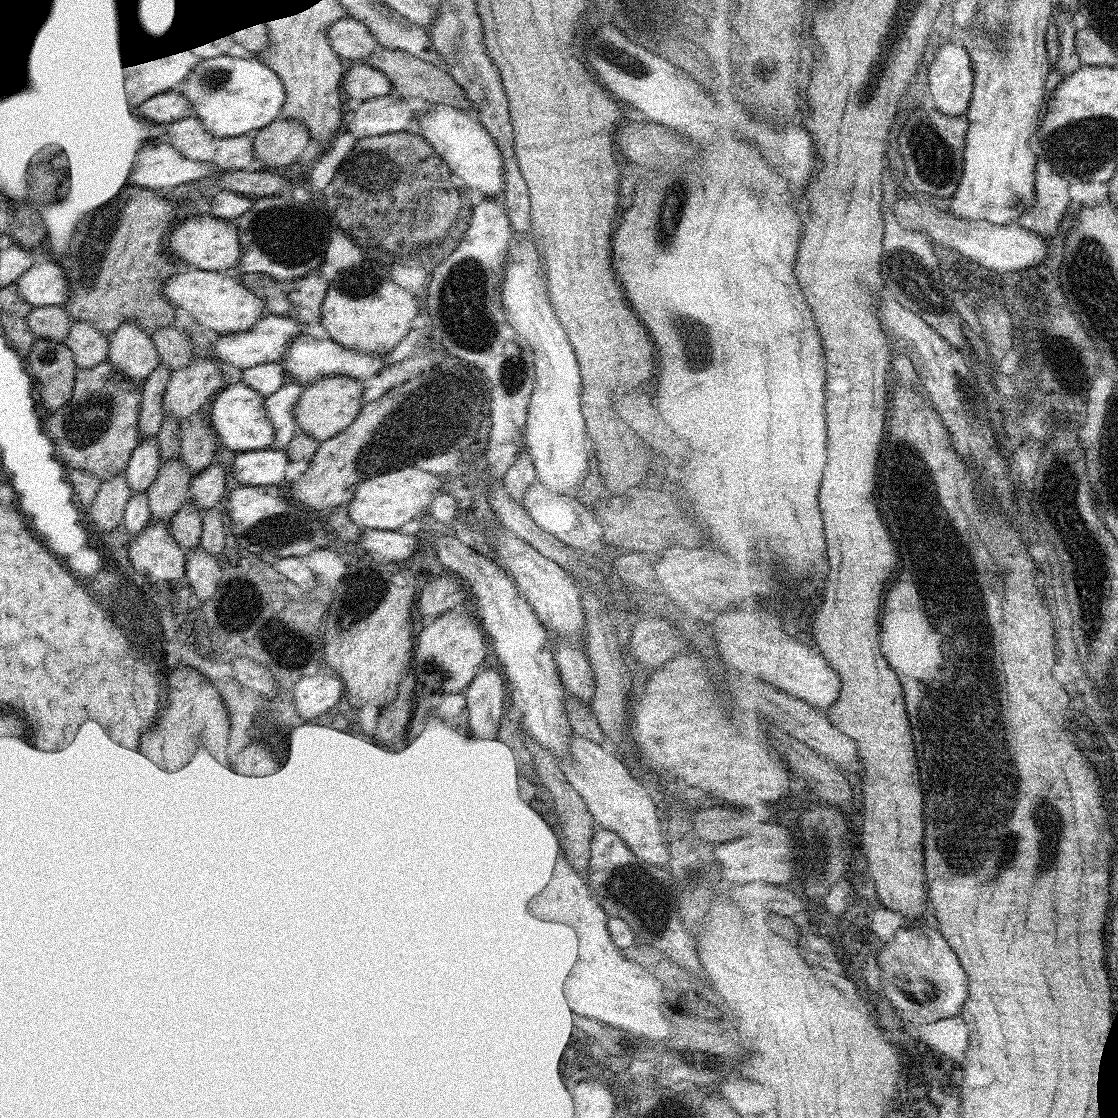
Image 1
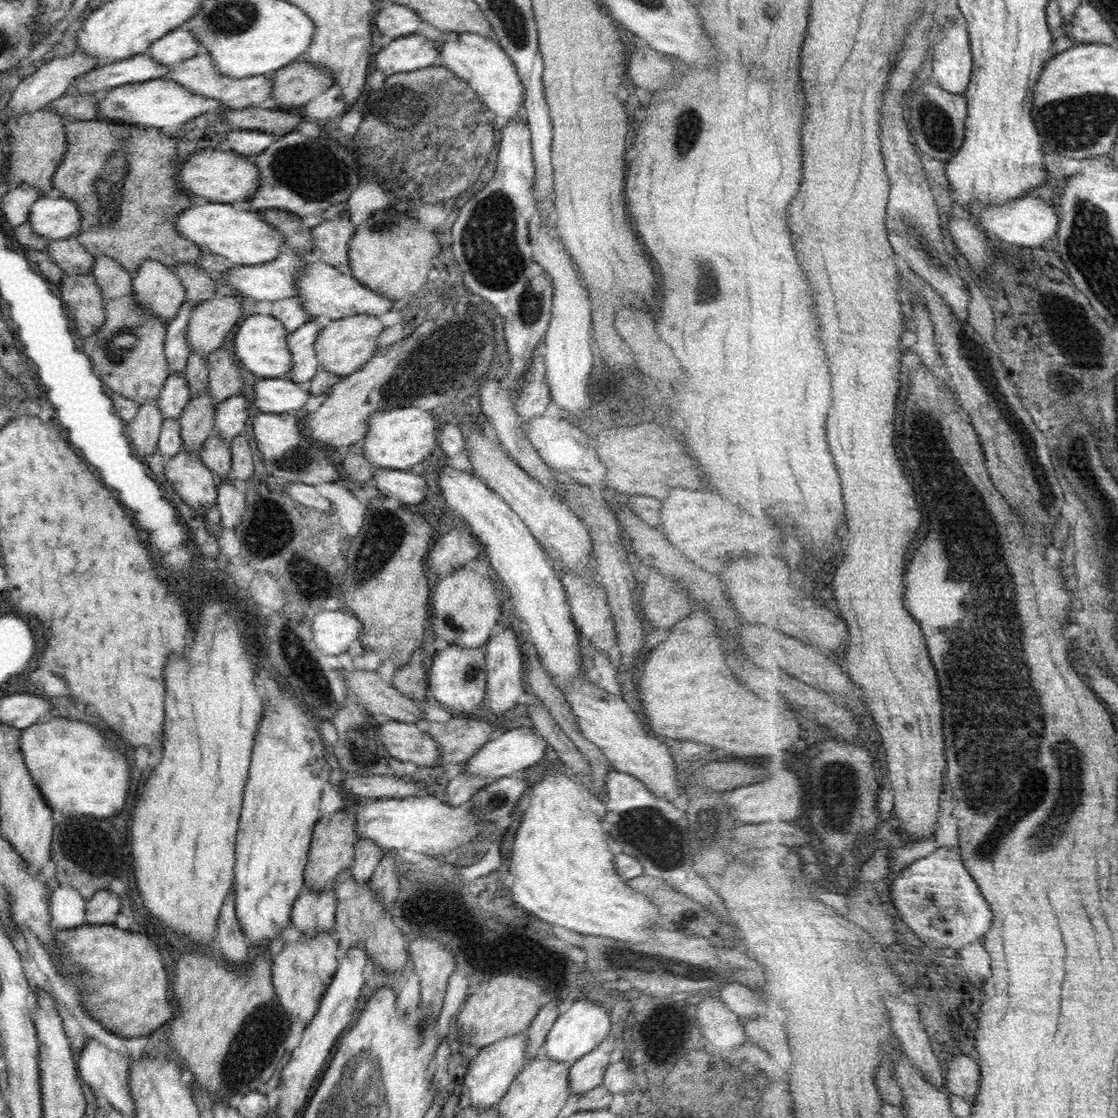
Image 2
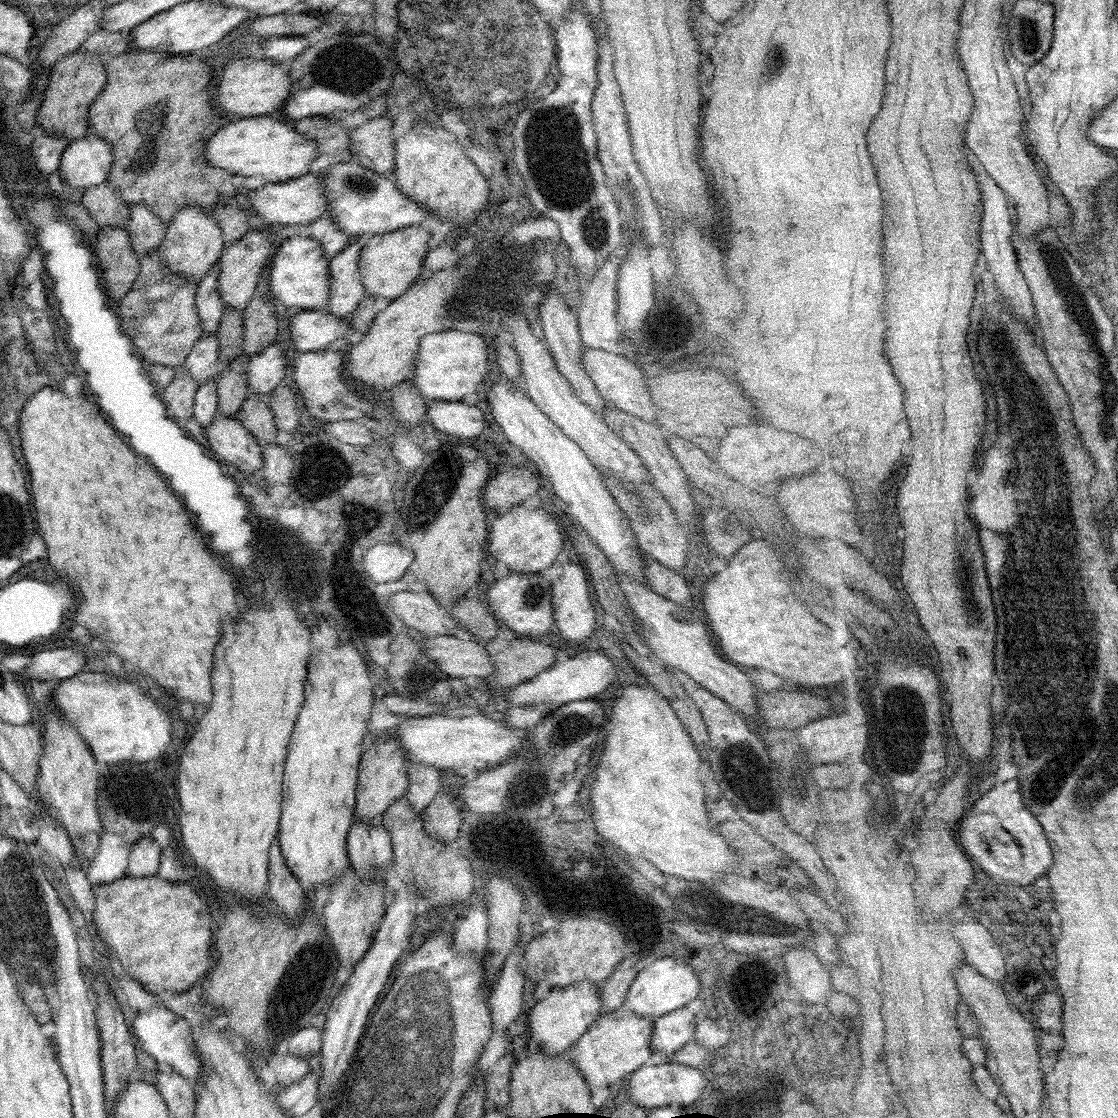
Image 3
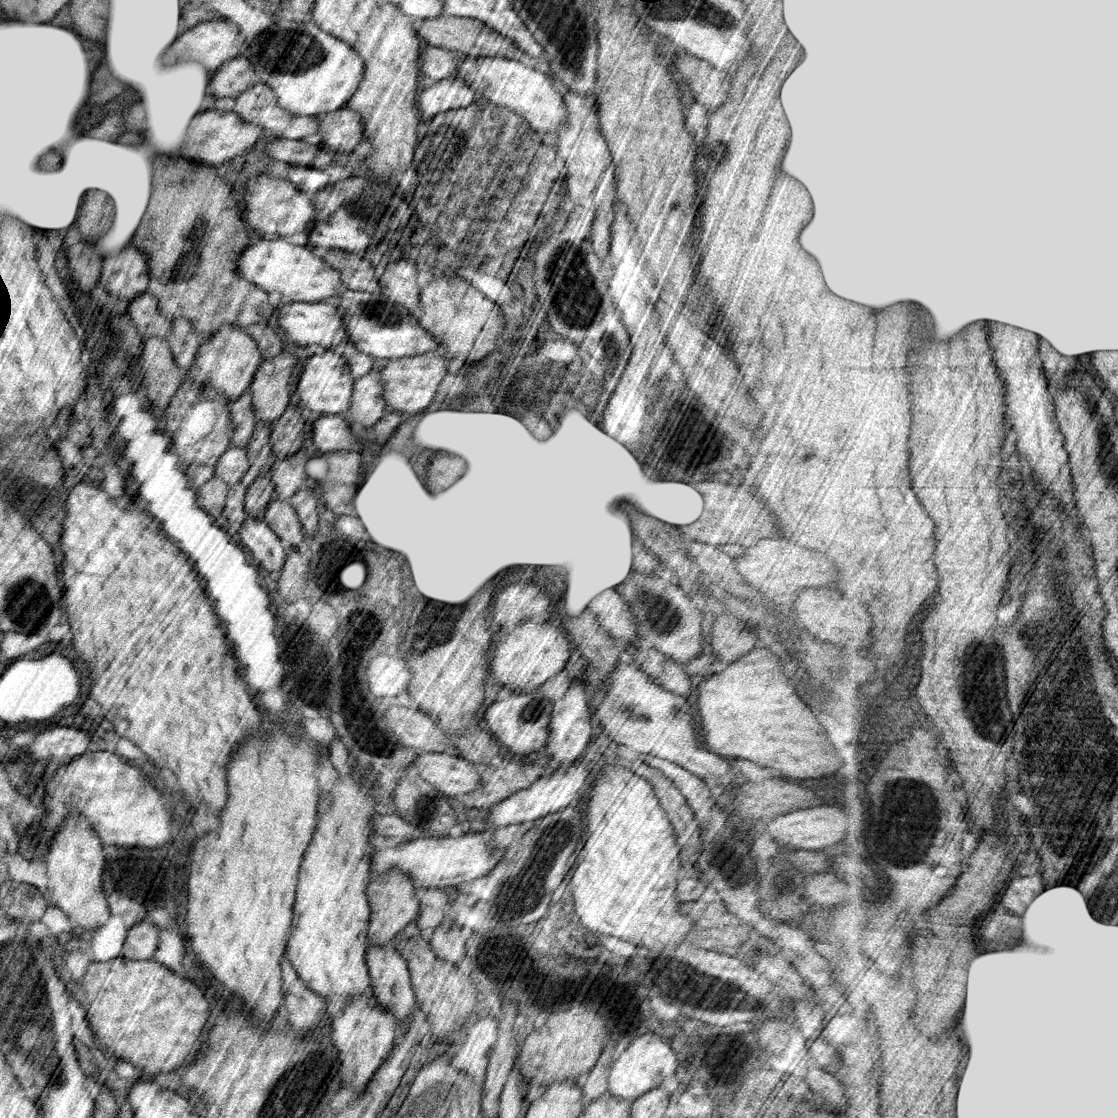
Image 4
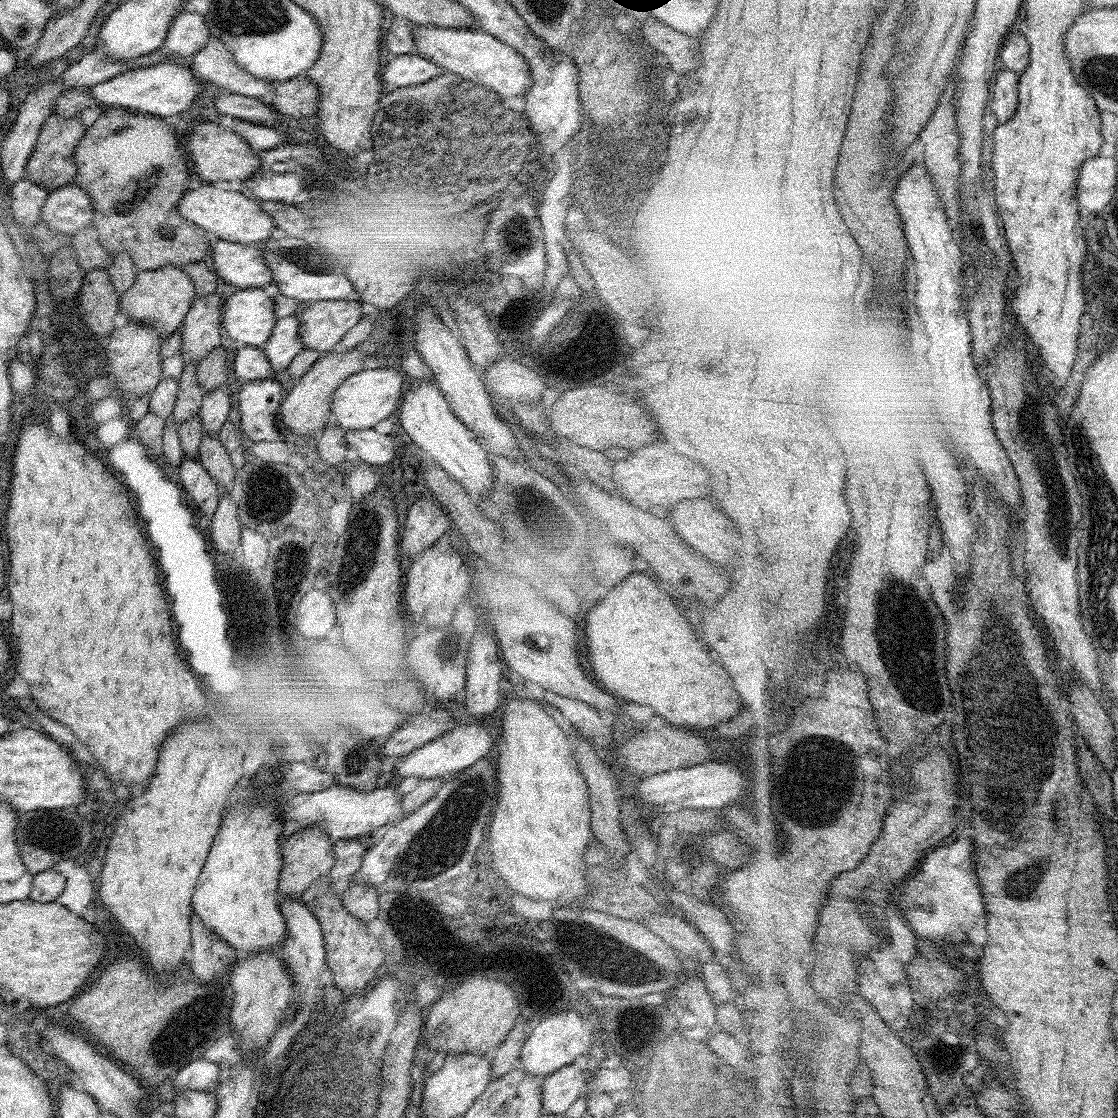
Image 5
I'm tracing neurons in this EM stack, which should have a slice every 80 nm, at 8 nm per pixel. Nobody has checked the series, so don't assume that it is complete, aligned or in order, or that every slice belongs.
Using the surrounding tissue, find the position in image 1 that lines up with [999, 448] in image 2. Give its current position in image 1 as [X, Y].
[982, 492]

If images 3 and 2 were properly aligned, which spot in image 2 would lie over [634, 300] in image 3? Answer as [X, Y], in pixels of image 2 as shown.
[567, 360]

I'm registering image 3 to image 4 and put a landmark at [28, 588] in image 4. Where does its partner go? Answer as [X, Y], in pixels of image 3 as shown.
[0, 511]

